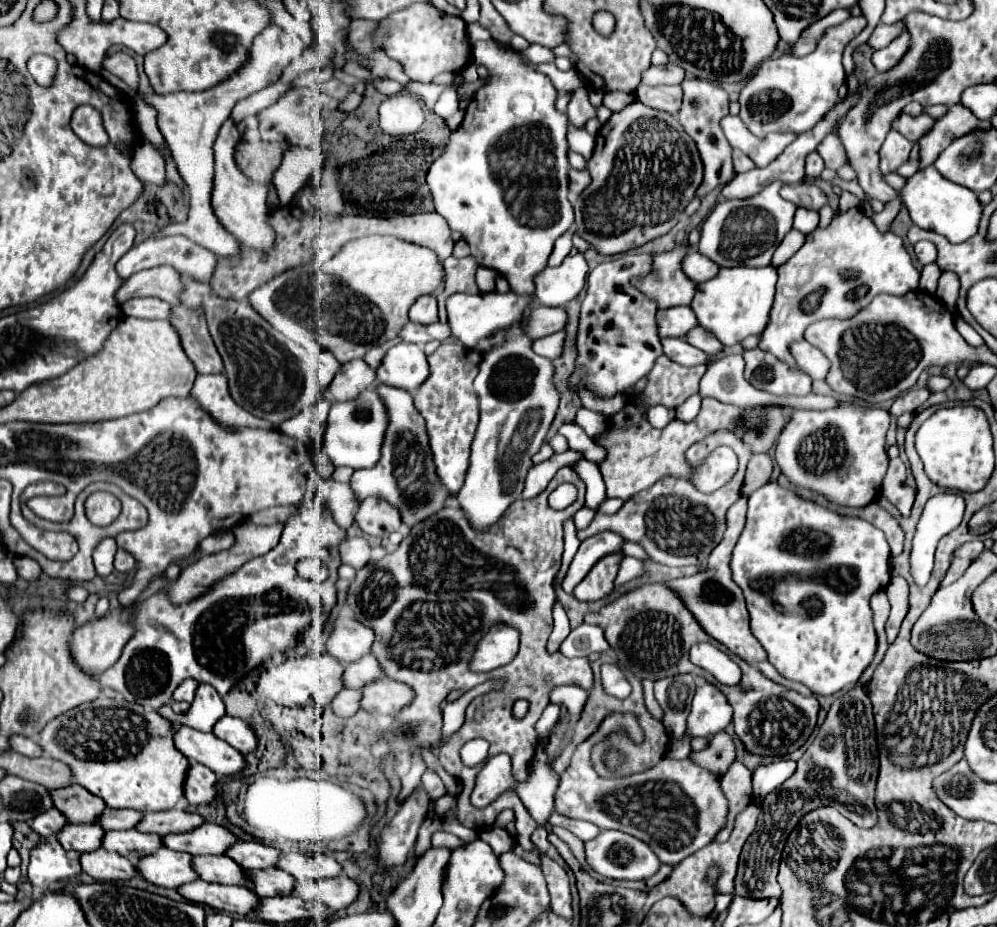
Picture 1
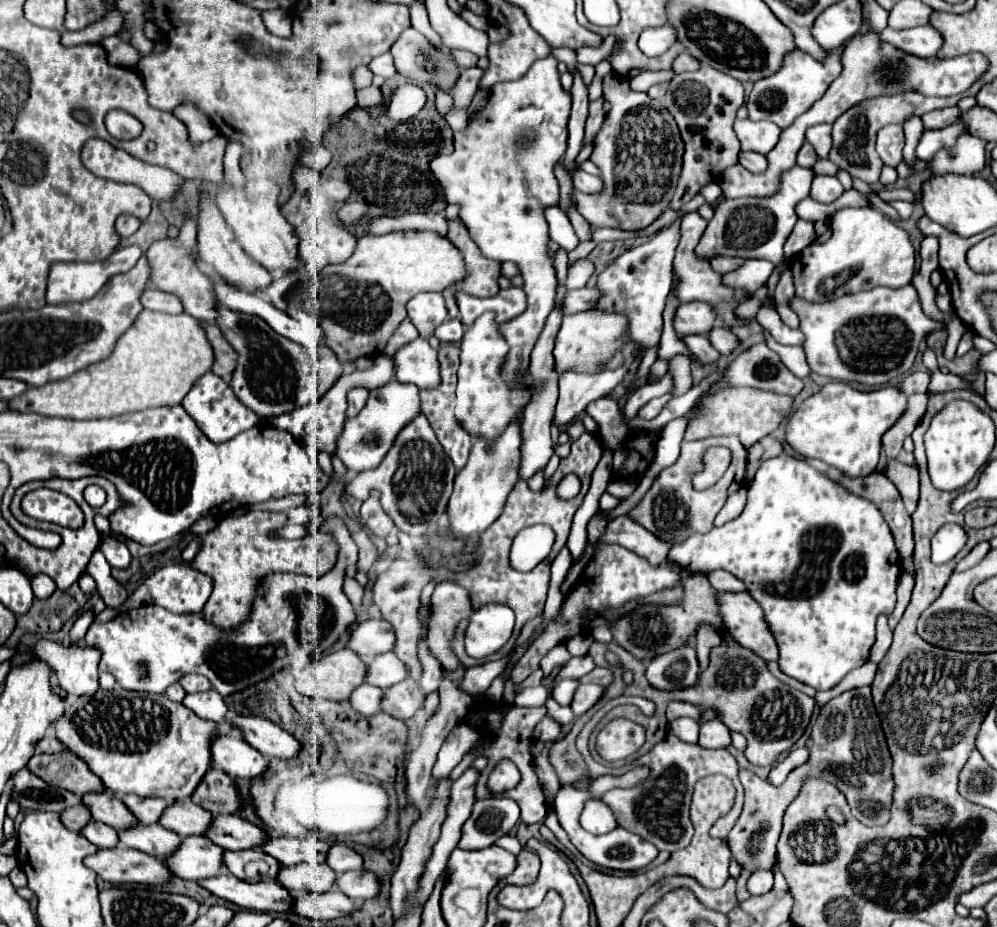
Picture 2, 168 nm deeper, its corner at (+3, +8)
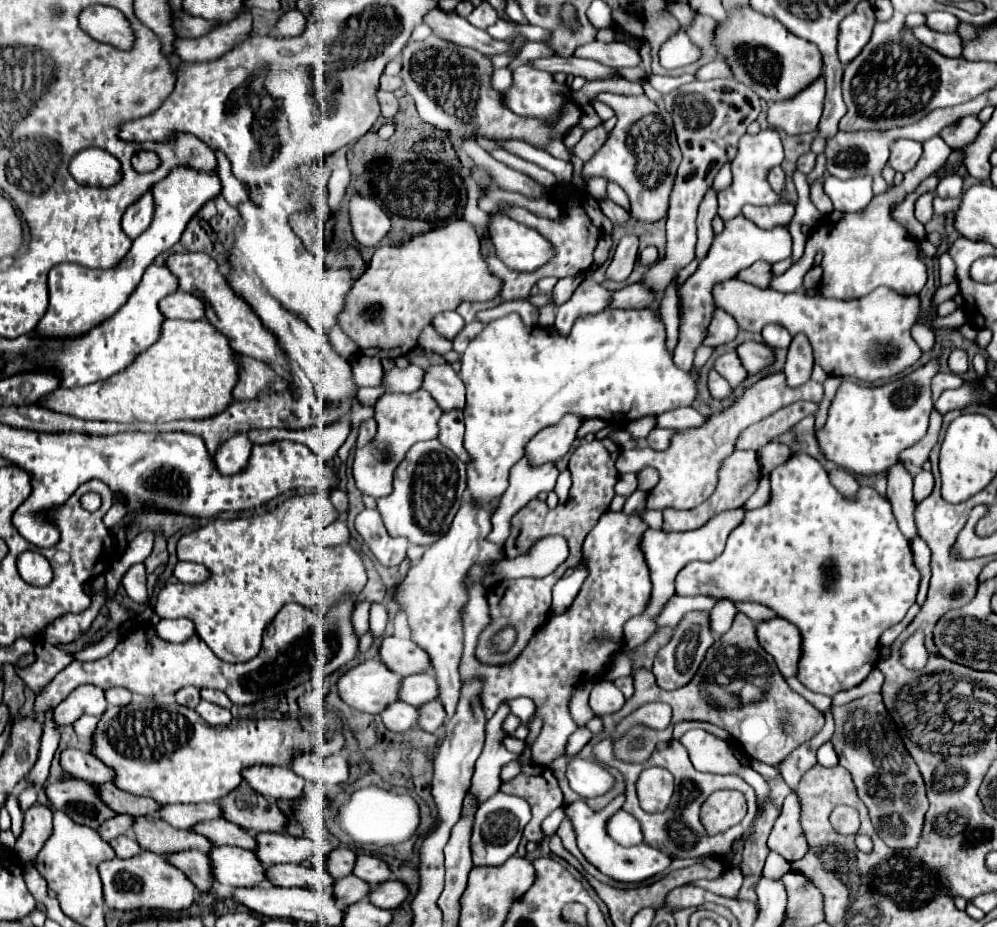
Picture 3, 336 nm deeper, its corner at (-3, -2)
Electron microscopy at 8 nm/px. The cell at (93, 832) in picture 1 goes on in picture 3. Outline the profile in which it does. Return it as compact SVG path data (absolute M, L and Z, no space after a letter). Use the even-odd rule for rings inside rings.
M122 836L122 838L114 838L108 842L112 846L112 850L116 852L118 858L130 858L136 856L138 852L142 852L142 848L134 842L132 836Z

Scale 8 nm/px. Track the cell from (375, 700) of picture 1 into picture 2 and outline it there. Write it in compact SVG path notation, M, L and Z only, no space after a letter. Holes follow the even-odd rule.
M408 678L404 680L404 684L396 684L396 688L388 688L384 690L384 712L392 714L396 718L408 720L412 718L420 708L424 708L424 700L426 694L422 692L422 688L418 686L416 680Z

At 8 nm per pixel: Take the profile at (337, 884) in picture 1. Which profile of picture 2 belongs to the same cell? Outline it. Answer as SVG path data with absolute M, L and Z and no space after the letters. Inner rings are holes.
M354 870L340 874L336 888L342 890L346 896L352 896L352 900L356 900L358 904L362 904L380 892L380 880L370 870Z

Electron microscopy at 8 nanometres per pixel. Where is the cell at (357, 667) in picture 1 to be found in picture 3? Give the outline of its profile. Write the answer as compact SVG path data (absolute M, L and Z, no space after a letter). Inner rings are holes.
M430 672L406 676L406 678L402 678L402 690L398 690L398 694L400 694L400 700L404 700L412 706L420 706L424 702L436 700L438 698L436 678Z

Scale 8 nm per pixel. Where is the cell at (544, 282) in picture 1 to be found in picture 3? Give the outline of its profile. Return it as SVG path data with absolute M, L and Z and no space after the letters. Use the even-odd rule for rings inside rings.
M624 236L620 244L616 246L614 258L606 270L606 278L614 282L622 282L630 276L634 264L638 258L638 238L636 236Z

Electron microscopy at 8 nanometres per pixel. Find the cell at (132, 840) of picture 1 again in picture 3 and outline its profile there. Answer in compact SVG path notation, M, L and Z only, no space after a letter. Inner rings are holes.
M182 850L178 854L168 854L164 858L166 858L166 862L170 862L178 870L182 870L190 878L190 882L194 882L194 886L200 892L208 892L212 888L210 860L208 860L208 856L204 852Z

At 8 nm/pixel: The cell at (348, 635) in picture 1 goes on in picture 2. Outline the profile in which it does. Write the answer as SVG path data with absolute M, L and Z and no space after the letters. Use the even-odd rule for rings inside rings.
M370 618L370 622L364 620L354 624L348 648L364 656L364 660L370 660L372 656L394 650L394 642L396 642L394 628L386 620Z

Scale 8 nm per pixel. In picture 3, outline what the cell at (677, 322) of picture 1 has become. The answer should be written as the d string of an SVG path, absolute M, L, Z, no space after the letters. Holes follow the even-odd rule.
M714 310L714 318L710 320L710 330L706 334L706 346L722 346L734 340L738 334L738 324L724 310Z

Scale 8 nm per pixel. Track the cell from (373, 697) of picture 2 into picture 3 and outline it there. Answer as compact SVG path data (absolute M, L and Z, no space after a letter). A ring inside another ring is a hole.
M398 700L398 702L394 702L394 706L386 706L386 710L382 710L380 718L382 718L382 722L384 722L384 726L388 730L406 732L406 730L410 730L416 724L418 708Z

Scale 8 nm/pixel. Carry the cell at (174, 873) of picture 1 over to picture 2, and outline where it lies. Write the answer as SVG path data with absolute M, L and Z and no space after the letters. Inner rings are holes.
M188 836L174 856L166 860L168 868L184 880L204 880L224 870L224 848L206 836Z

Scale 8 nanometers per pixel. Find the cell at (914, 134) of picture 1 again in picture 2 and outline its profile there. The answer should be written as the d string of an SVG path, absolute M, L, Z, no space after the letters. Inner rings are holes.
M958 106L954 108L940 108L940 110L932 110L928 114L922 116L922 122L928 130L932 128L946 128L948 124L956 124L956 120L960 120L962 110Z

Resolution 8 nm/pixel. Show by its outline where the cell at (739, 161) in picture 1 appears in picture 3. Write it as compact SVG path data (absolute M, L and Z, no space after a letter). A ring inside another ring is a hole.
M776 166L774 170L770 170L768 182L770 182L770 186L780 194L780 192L784 190L784 170L782 170L780 166Z

